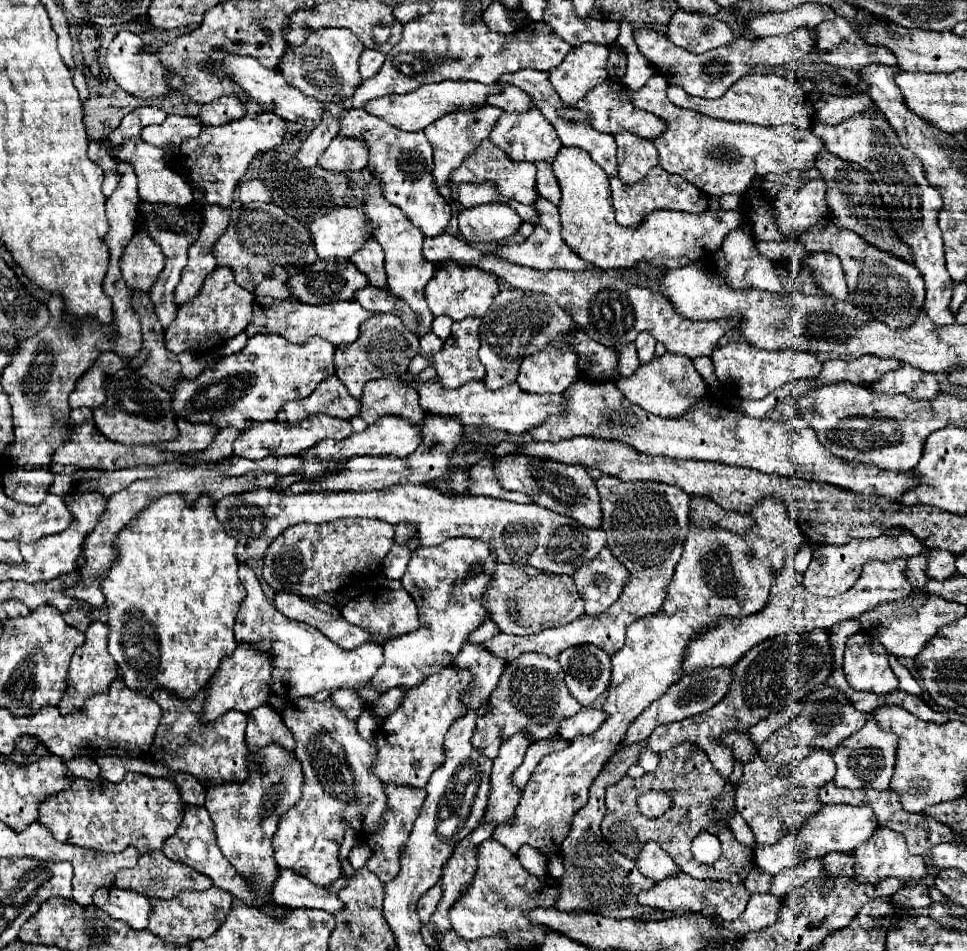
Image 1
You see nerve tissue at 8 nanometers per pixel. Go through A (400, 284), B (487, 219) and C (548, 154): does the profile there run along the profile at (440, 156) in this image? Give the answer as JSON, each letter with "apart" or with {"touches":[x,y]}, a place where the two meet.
{"A":"apart","B":"apart","C":{"touches":[493,124]}}

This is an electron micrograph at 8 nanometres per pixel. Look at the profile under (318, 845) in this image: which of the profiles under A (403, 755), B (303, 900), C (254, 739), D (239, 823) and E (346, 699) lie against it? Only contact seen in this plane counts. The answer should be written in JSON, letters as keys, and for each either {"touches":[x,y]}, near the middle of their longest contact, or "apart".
{"A":{"touches":[372,761]},"B":{"touches":[304,877]},"C":{"touches":[289,731]},"D":{"touches":[289,809]},"E":{"touches":[340,710]}}

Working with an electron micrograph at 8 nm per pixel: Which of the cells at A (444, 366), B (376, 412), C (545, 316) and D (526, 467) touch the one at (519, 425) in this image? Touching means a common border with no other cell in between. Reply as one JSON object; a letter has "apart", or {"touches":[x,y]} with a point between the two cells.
{"A":{"touches":[457,387]},"B":{"touches":[418,393]},"C":{"touches":[507,383]},"D":"apart"}

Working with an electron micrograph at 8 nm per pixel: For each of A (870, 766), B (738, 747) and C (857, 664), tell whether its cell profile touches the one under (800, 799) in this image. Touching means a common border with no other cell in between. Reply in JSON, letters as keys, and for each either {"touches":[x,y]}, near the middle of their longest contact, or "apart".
{"A":{"touches":[835,764]},"B":{"touches":[751,758]},"C":"apart"}

